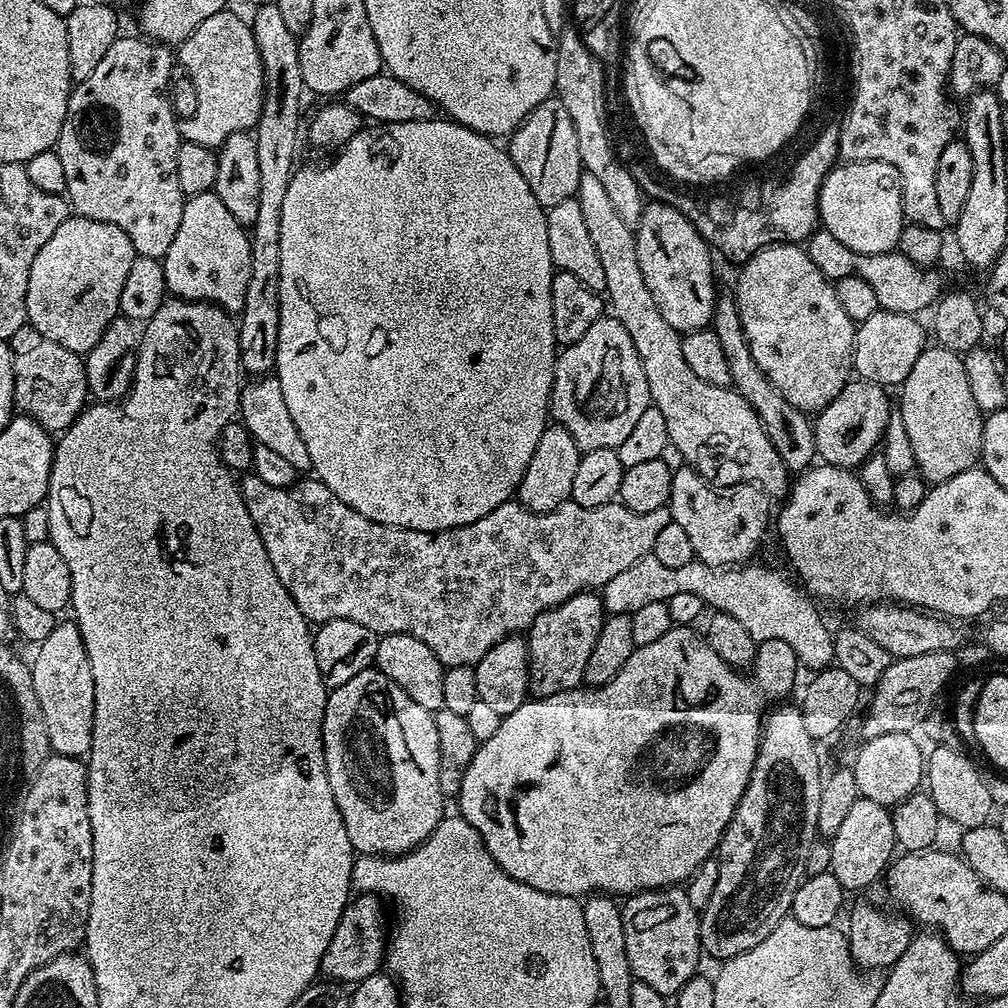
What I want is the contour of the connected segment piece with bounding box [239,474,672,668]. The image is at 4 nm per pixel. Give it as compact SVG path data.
M254 474L245 475L239 481L240 493L246 502L246 510L250 510L250 518L254 518L254 526L262 538L262 546L266 546L266 554L270 554L270 562L274 562L274 574L282 578L282 586L294 598L298 610L309 622L323 622L334 618L346 618L350 622L358 622L358 626L366 626L366 630L377 634L389 636L390 634L410 634L418 638L418 642L426 642L430 650L440 660L445 668L462 666L463 664L475 665L487 654L498 642L502 642L508 636L515 636L523 633L546 610L566 602L570 598L578 595L579 592L589 590L600 590L614 574L622 574L626 566L634 566L638 558L649 555L654 546L654 538L658 538L658 533L672 523L671 514L667 507L658 510L646 510L645 512L635 512L626 507L625 504L613 502L602 506L578 506L573 500L569 499L565 504L560 504L549 512L531 512L519 502L509 502L498 506L498 510L490 510L486 518L478 518L478 522L470 522L466 526L458 526L450 530L441 532L423 532L422 530L410 530L409 528L399 528L398 526L386 526L382 522L374 522L370 518L362 518L358 510L350 510L342 498L338 498L321 480L315 478L297 479L296 483L290 488L275 488L262 482Z

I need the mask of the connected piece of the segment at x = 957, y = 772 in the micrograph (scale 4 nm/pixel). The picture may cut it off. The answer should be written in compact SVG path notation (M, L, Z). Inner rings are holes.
M937 743L926 756L924 766L924 780L926 791L932 797L934 806L938 806L941 817L952 824L957 824L960 830L977 828L989 823L994 816L994 805L990 793L986 790L985 773L979 772L972 765L970 757L958 749L947 749ZM928 784L928 785L927 785ZM993 812L993 816L992 816Z

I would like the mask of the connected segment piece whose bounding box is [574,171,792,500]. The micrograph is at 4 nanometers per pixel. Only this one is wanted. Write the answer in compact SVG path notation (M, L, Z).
M583 172L580 175L578 182L578 190L574 199L578 202L578 206L582 206L582 215L586 221L586 230L590 234L590 238L594 242L594 250L598 250L598 262L602 262L602 270L606 274L606 286L604 292L606 293L606 304L610 309L611 315L616 317L618 322L622 322L622 326L626 326L626 334L630 334L630 342L634 342L634 350L638 350L638 358L642 358L642 370L646 370L646 382L650 386L650 394L652 395L653 407L656 407L662 413L662 418L665 419L668 440L673 444L679 453L682 454L685 463L691 466L707 483L713 485L723 484L726 486L734 486L740 483L757 484L757 487L762 489L769 499L782 500L787 497L788 491L791 488L792 476L785 466L782 458L778 456L776 448L769 440L769 436L765 432L765 428L761 424L761 420L754 412L753 407L750 406L735 388L729 386L723 388L722 386L714 386L710 382L702 382L702 378L698 378L698 374L694 374L694 370L690 370L690 366L686 366L686 358L682 358L682 336L681 333L674 330L674 326L670 326L670 322L666 322L666 318L662 318L662 310L658 310L658 302L654 302L654 294L650 294L650 290L646 290L646 282L642 278L642 270L638 266L638 254L636 253L636 234L633 228L626 226L626 222L622 222L622 218L617 214L611 199L606 194L606 189L598 182L598 178L594 178L594 174Z

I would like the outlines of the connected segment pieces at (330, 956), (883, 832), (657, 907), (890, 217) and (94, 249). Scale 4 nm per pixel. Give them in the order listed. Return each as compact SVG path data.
M356 894L349 899L334 930L334 938L330 938L326 954L322 954L320 971L329 981L355 986L385 967L390 932L384 929L384 908L380 903L381 897L376 894Z
M864 797L855 800L842 822L841 829L831 837L831 870L846 892L862 890L885 873L896 850L891 811Z
M683 887L649 888L643 892L637 892L625 899L622 904L624 914L624 929L626 930L626 958L630 958L630 970L633 977L646 986L654 986L658 994L665 998L675 997L686 982L690 982L692 976L697 975L702 957L700 947L700 912L694 906L690 906L690 898Z
M886 162L841 163L820 187L820 224L823 231L834 234L842 246L850 246L859 256L893 251L906 223L903 193L898 170Z
M69 215L58 230L38 250L34 257L34 266L30 266L30 278L26 286L27 323L40 336L50 342L58 342L58 346L66 346L66 350L77 354L86 354L102 338L106 326L115 316L120 315L120 299L122 298L122 285L126 282L126 274L130 265L136 261L136 251L118 226L110 226L110 222L98 222L85 216Z

